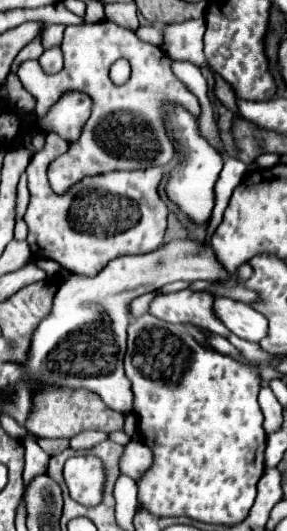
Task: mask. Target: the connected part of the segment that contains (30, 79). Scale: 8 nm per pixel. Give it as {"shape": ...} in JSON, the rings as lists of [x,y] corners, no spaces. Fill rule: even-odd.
{"shape":[[[105,19],[91,25],[69,25],[61,49],[65,67],[55,75],[45,75],[37,61],[23,61],[17,69],[23,87],[37,101],[37,115],[45,115],[47,109],[69,89],[85,91],[93,99],[91,117],[85,123],[79,141],[49,165],[49,183],[53,191],[65,193],[71,183],[87,175],[167,165],[173,159],[173,143],[163,127],[163,113],[159,111],[161,103],[181,103],[197,117],[201,111],[197,97],[171,73],[171,59],[167,53],[157,45],[141,41],[133,31]],[[121,57],[131,63],[131,77],[127,83],[115,85],[109,79],[109,67]]]}

